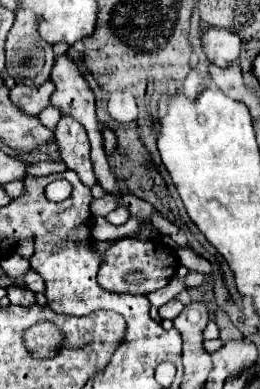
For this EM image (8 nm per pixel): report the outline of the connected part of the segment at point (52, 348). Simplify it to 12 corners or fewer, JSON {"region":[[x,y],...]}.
{"region":[[52,322],[26,330],[30,356],[50,358],[62,350],[64,332]]}

